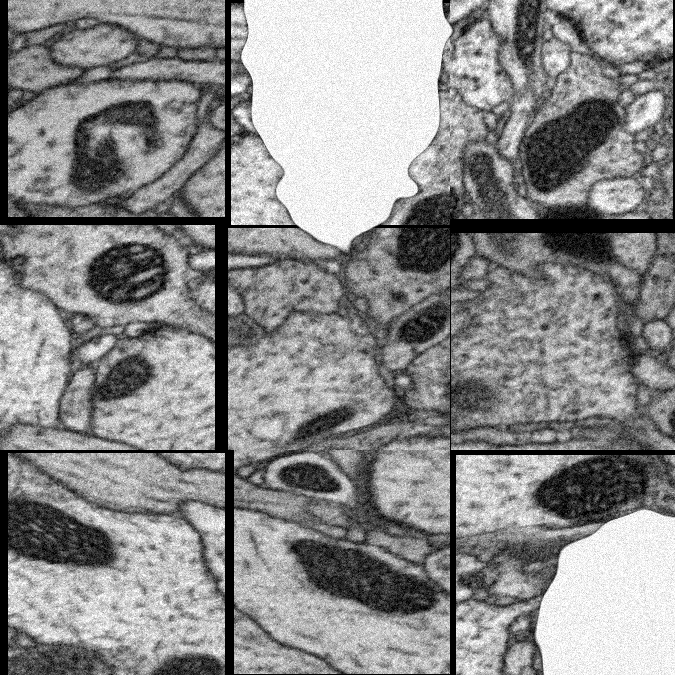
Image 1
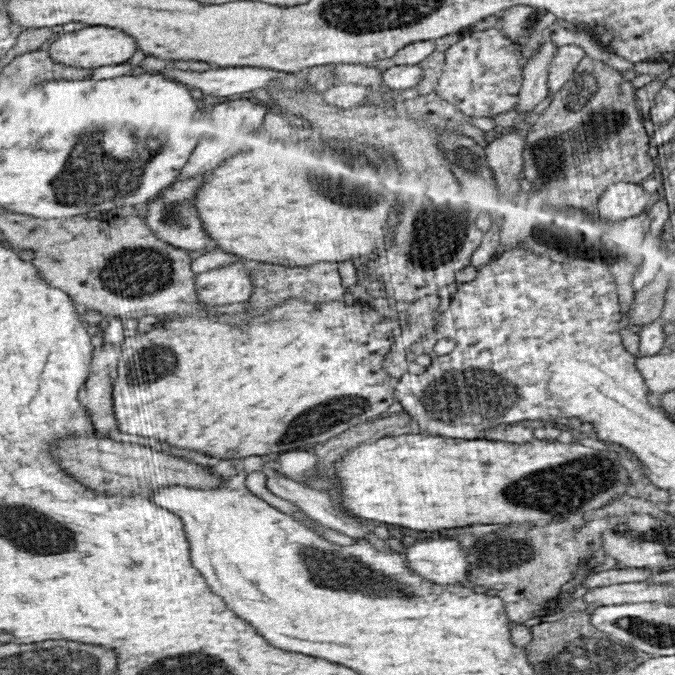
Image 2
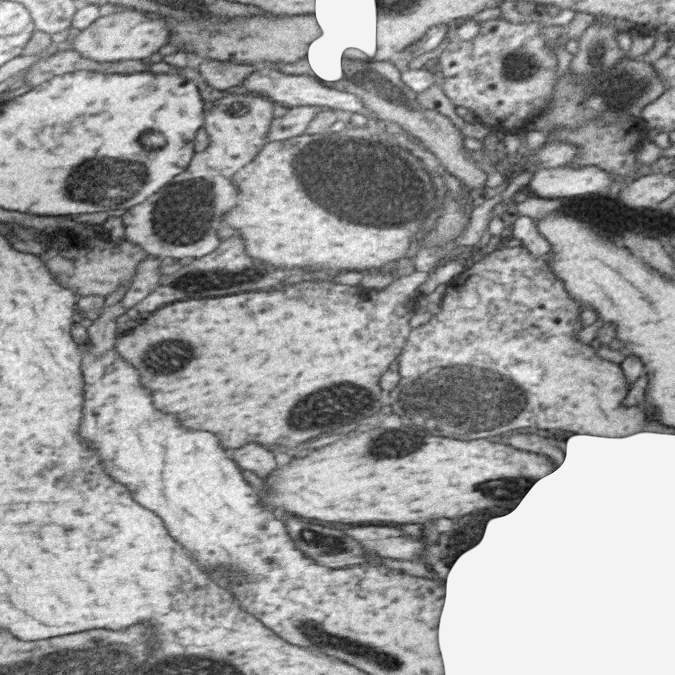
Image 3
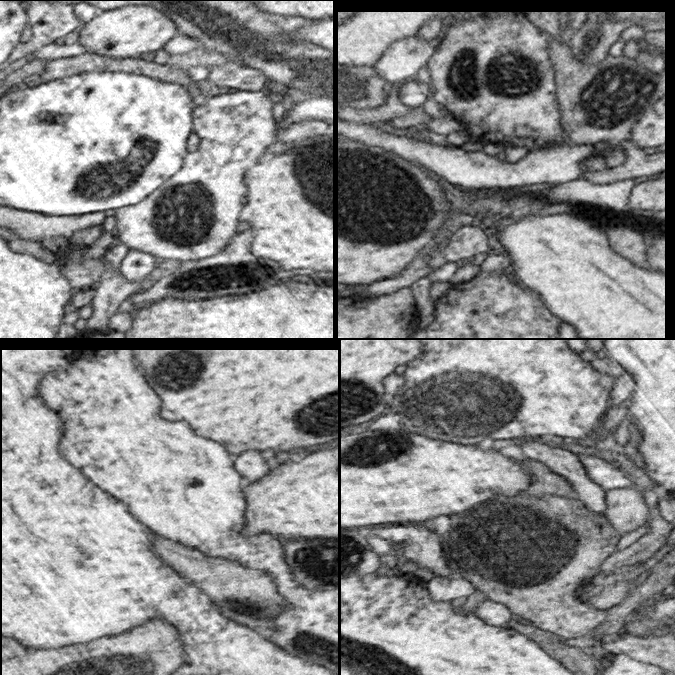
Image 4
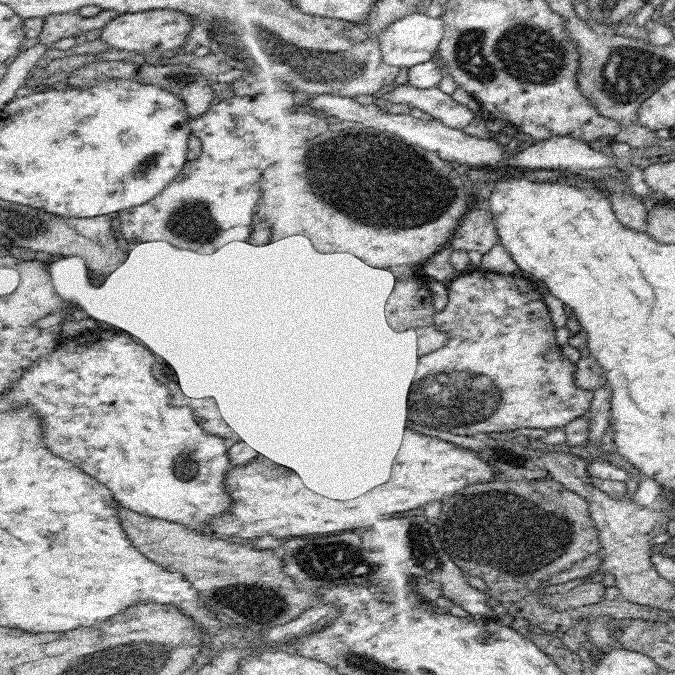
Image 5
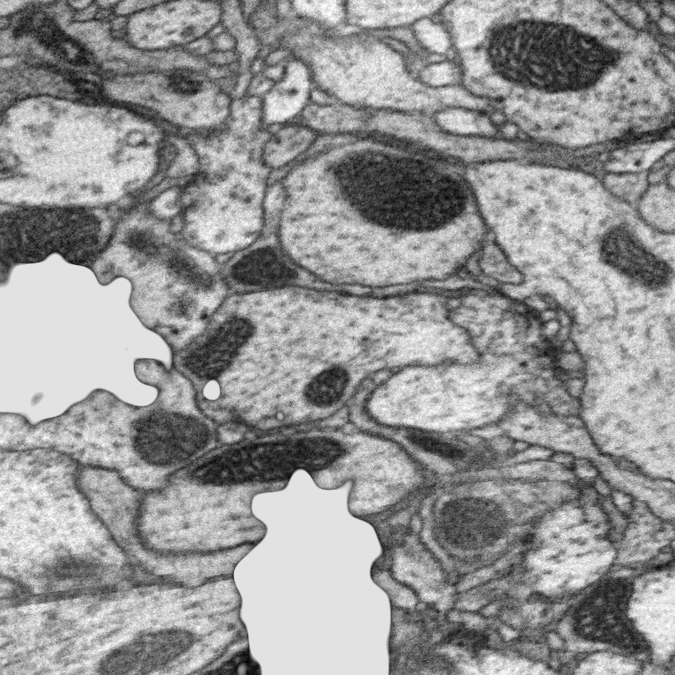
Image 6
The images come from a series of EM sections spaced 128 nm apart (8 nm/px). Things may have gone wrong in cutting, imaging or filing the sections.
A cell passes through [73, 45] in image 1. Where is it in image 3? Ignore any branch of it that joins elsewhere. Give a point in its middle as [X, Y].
[133, 35]

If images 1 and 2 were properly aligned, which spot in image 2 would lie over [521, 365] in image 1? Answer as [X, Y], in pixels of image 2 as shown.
[519, 359]

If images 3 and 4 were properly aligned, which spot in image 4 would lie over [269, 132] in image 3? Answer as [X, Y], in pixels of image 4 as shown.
[264, 133]

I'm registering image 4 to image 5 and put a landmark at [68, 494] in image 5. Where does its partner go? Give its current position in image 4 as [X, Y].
[69, 501]

